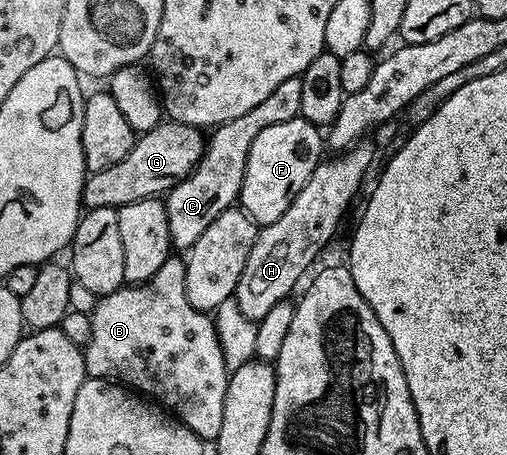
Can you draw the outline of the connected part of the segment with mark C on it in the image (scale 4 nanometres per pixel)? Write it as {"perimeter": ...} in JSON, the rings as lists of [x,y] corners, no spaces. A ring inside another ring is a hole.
{"perimeter":[[[300,77],[286,79],[279,87],[274,87],[258,107],[246,111],[246,115],[238,115],[238,119],[230,119],[225,125],[215,126],[207,138],[202,159],[196,170],[173,185],[166,194],[164,206],[170,223],[170,235],[173,246],[177,250],[187,251],[196,242],[198,235],[222,215],[222,211],[233,208],[237,204],[242,187],[242,179],[246,175],[246,157],[250,155],[250,147],[254,143],[254,135],[258,131],[266,131],[266,127],[274,127],[274,123],[286,123],[290,119],[301,116],[302,83]]]}

